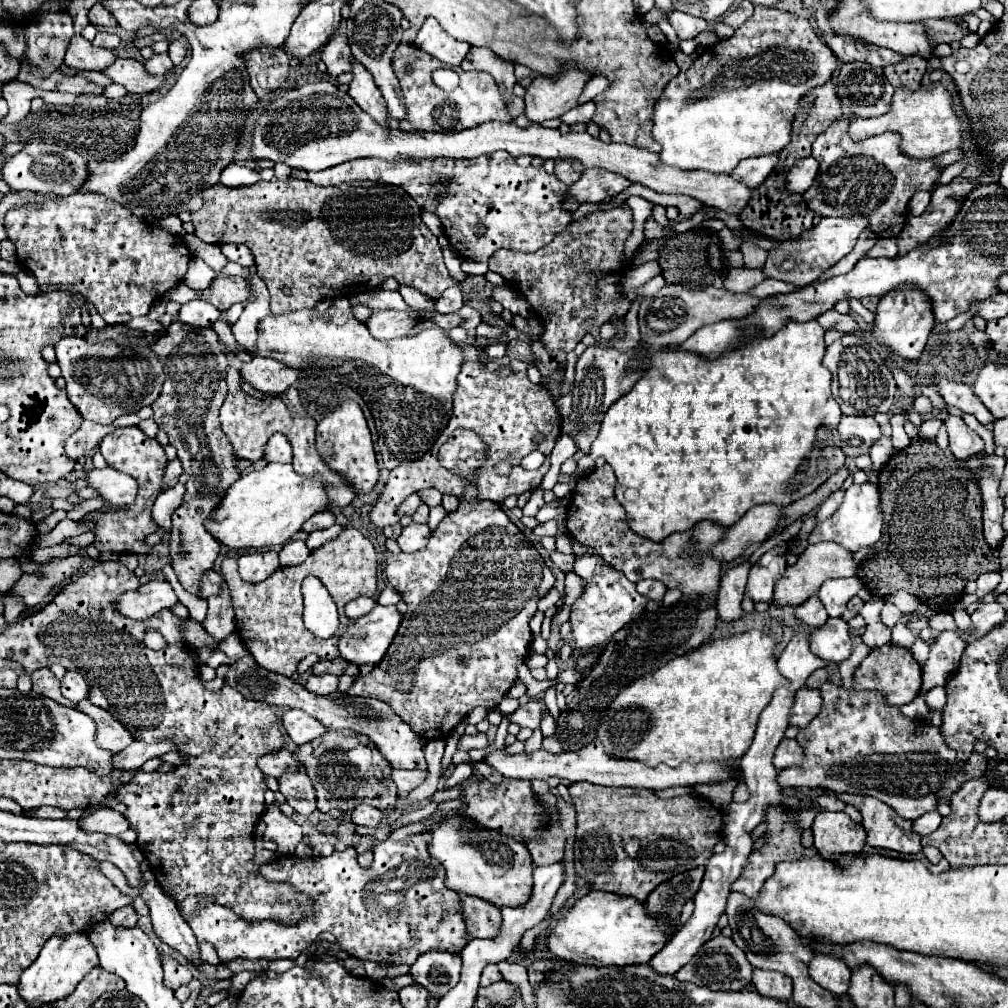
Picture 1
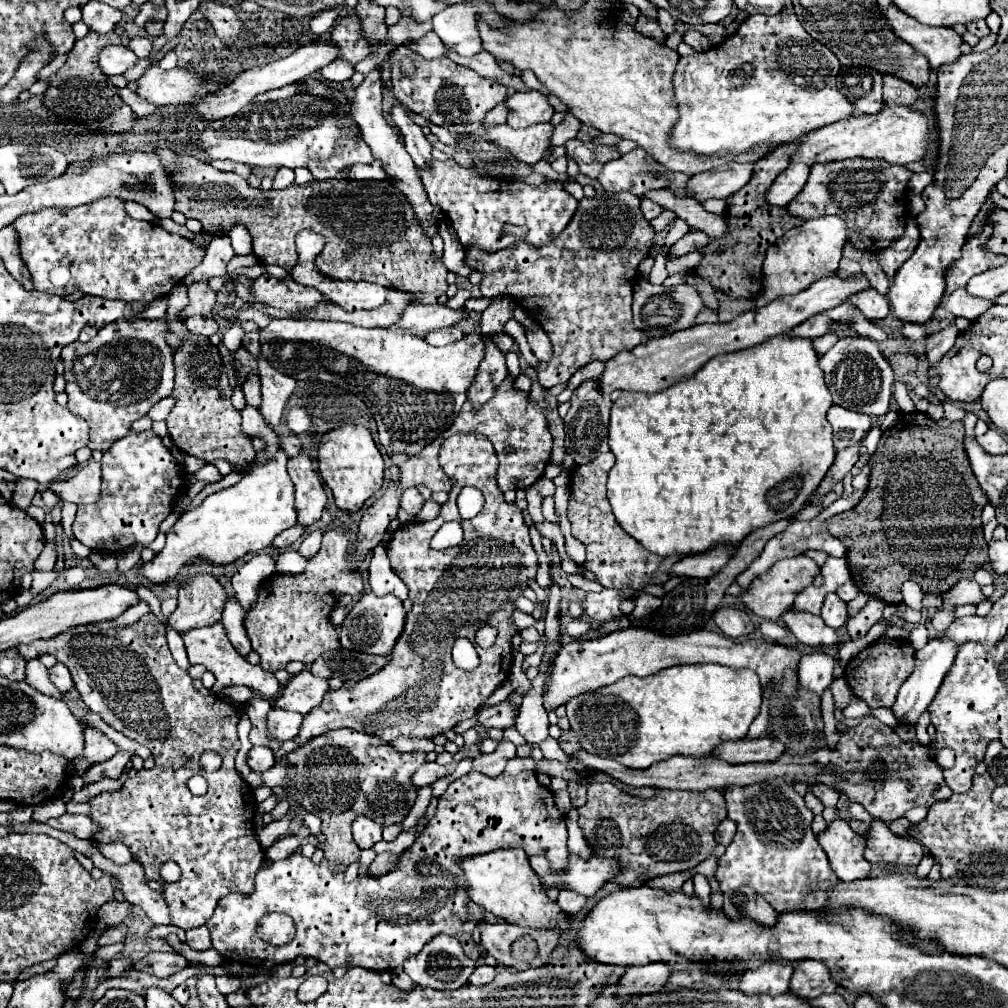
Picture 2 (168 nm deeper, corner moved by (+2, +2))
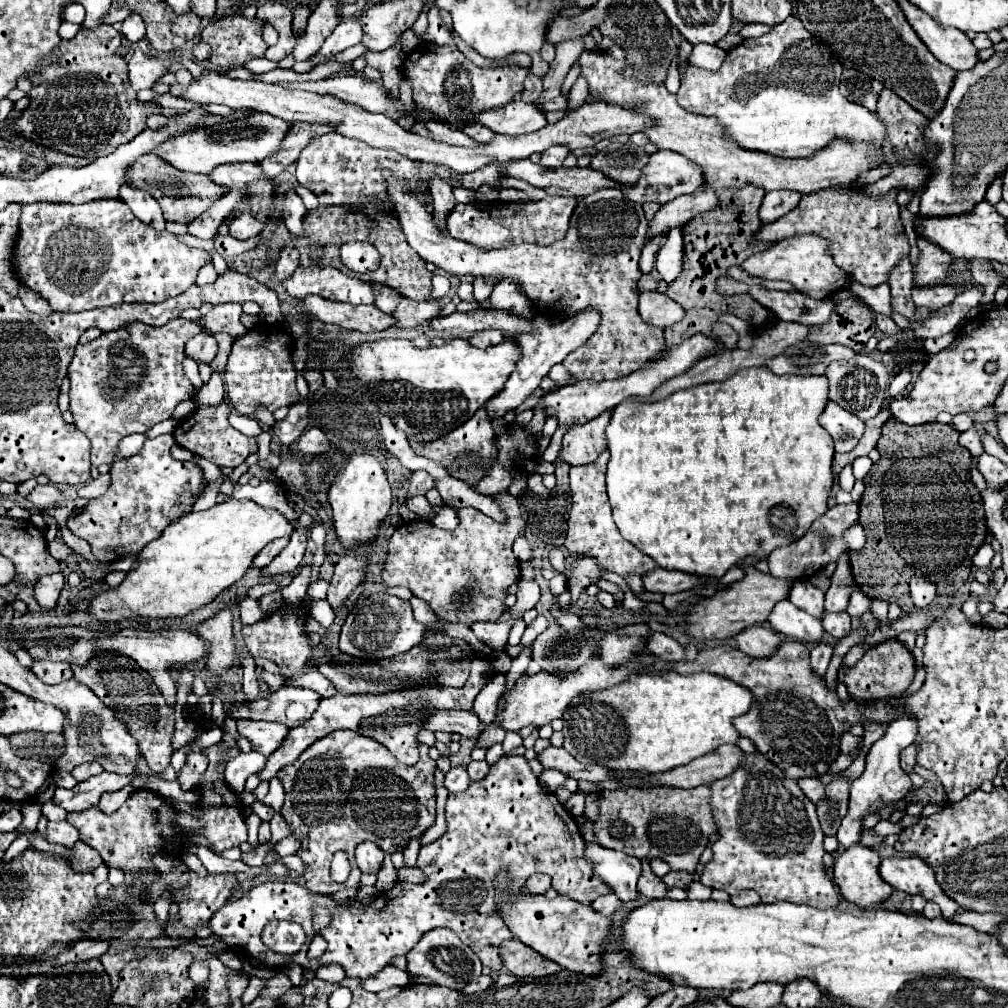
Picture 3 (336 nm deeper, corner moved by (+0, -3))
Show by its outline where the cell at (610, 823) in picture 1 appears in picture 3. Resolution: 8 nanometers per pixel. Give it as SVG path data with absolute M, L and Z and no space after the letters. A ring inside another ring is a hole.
M710 786L698 788L654 788L650 792L638 788L618 788L600 794L598 820L594 820L594 842L640 860L664 860L670 870L694 874L708 838L718 832L710 810Z

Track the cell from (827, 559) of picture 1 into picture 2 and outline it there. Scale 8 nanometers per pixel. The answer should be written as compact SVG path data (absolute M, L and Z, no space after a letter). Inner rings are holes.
M792 557L792 559L782 559L778 561L772 569L768 569L766 573L758 575L748 589L742 589L740 593L740 603L750 609L752 613L756 613L758 617L762 619L770 619L770 621L776 621L782 617L782 613L794 603L794 597L796 593L800 593L800 589L808 587L814 577L820 573L818 565L810 559L810 557Z

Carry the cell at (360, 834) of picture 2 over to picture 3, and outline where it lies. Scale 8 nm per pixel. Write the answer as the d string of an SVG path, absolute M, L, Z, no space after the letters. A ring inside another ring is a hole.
M362 842L356 846L356 864L362 872L378 870L384 860L384 852L374 846L374 842Z

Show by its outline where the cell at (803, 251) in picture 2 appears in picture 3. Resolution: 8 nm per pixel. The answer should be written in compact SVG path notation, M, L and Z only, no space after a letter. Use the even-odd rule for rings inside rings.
M818 234L794 236L794 238L784 240L782 244L778 242L772 248L750 256L742 264L742 268L750 276L760 276L766 280L786 280L798 292L802 292L814 300L824 300L830 294L842 290L850 282L850 276L840 266L834 264L834 258L830 258L830 240L822 238Z

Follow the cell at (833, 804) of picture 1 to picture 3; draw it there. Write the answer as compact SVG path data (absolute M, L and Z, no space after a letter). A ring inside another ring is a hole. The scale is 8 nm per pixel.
M802 778L798 780L798 786L802 788L802 792L814 802L818 804L824 798L824 784L818 778Z

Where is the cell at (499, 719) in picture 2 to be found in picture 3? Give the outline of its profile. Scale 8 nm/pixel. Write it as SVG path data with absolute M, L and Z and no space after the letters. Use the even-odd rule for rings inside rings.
M434 710L434 714L426 720L426 728L432 730L432 732L438 732L438 730L458 732L462 736L476 738L476 740L484 734L482 722L472 710L470 712L464 712L464 710L446 710L446 712Z

